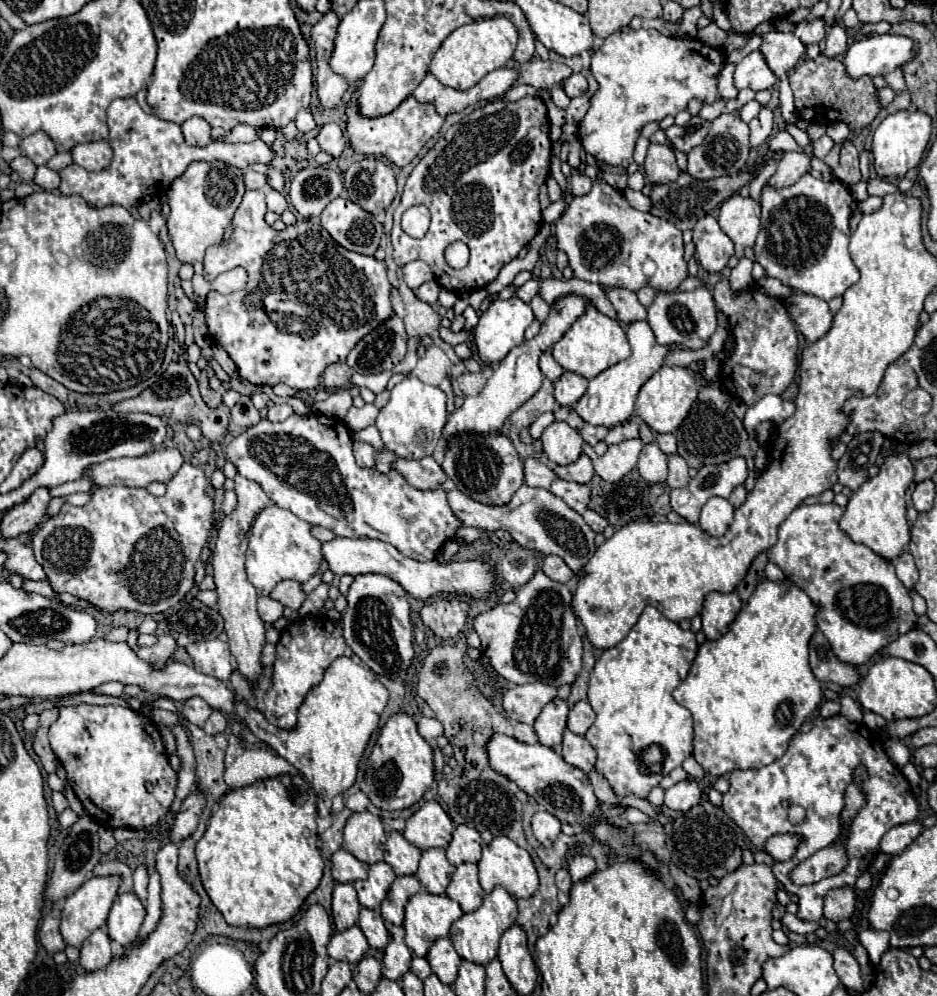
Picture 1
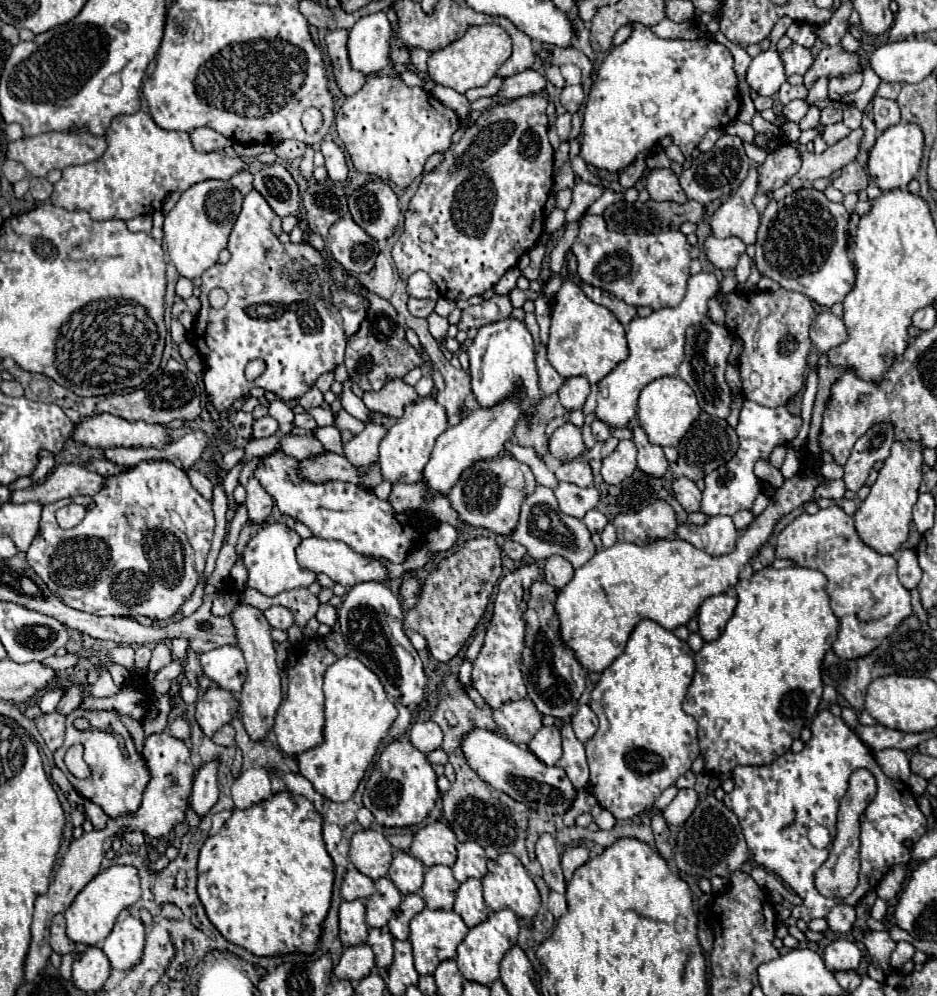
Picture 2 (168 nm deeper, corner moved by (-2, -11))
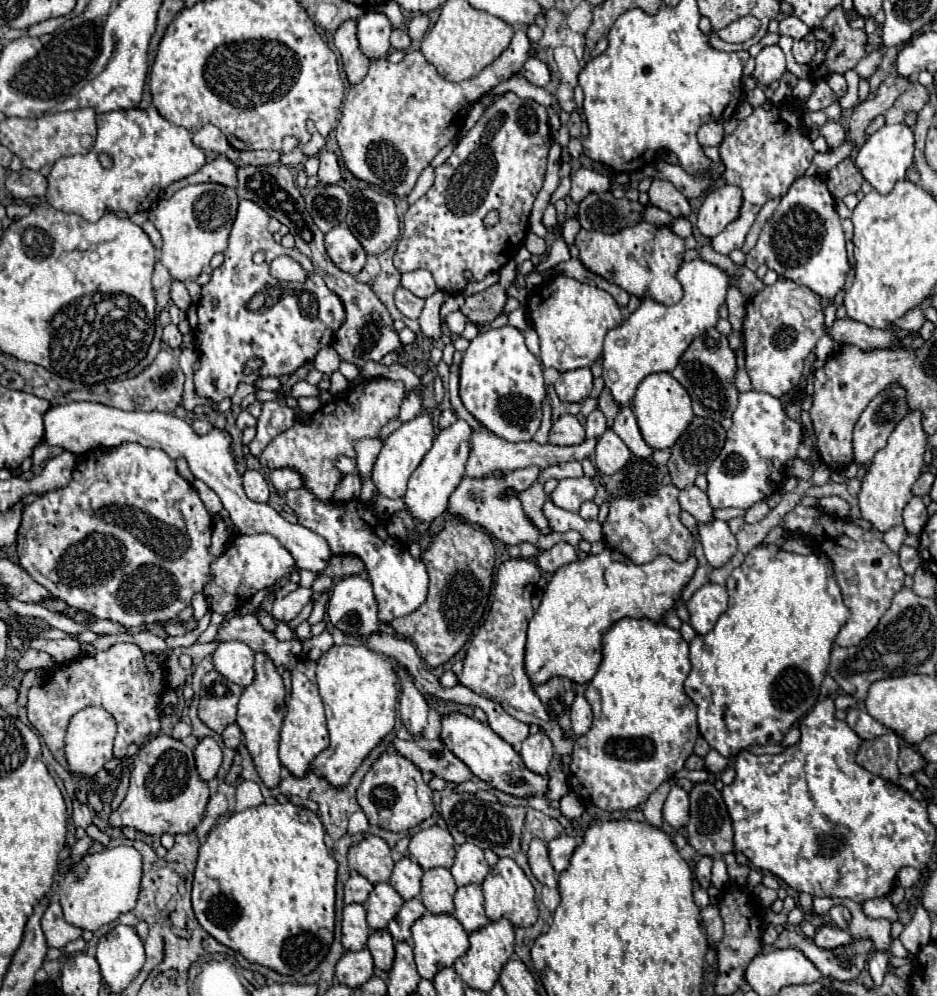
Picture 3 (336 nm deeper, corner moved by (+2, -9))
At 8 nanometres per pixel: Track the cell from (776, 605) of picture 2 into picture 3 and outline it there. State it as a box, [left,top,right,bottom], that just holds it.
[684,546,848,758]

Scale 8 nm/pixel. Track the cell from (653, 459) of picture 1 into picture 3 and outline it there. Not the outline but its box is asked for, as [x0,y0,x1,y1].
[612,406,654,458]

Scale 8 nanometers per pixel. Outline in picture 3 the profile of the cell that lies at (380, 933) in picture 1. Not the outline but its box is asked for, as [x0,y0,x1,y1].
[368,928,394,970]

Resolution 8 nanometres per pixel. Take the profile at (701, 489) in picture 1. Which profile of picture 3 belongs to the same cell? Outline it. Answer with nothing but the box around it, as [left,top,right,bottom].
[706,390,802,510]

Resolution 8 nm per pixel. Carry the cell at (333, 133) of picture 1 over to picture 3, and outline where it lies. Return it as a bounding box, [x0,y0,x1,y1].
[318,150,342,184]

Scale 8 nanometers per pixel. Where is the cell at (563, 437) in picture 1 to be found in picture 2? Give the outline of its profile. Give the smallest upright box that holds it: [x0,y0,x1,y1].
[550,422,586,462]

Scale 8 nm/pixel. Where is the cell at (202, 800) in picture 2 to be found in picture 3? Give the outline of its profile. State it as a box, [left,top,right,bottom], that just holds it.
[194,738,222,782]

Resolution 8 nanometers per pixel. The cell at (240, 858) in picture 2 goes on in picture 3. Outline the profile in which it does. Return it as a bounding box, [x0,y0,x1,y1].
[192,800,336,974]

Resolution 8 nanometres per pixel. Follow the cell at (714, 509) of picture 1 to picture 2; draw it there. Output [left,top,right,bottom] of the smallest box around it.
[676,516,738,556]

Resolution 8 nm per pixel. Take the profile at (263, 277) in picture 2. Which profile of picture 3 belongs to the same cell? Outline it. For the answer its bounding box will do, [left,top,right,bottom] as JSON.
[194,200,346,402]

